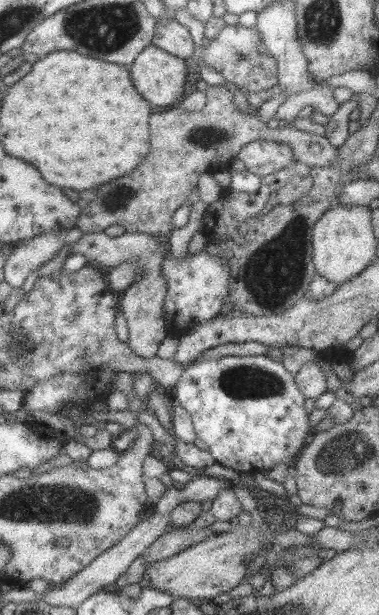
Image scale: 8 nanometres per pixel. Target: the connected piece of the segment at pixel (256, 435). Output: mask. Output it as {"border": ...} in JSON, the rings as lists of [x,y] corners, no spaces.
{"border":[[[228,355],[202,360],[184,371],[171,394],[191,415],[197,438],[208,445],[208,451],[215,461],[238,472],[265,472],[286,461],[293,465],[315,433],[310,423],[310,412],[304,406],[304,394],[298,389],[295,375],[286,370],[280,361],[274,361],[267,355]]]}

